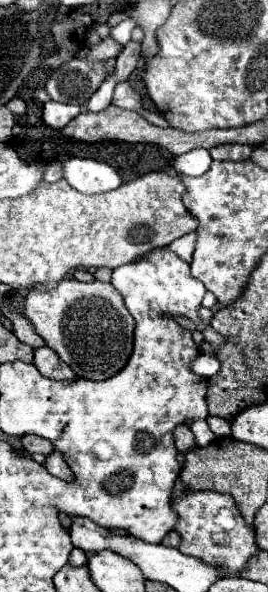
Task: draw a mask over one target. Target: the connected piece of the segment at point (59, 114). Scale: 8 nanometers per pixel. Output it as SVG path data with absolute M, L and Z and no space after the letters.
M48 101L44 105L44 123L50 125L50 127L54 127L54 129L62 129L78 113L82 113L82 107L80 105L68 105L68 103Z

